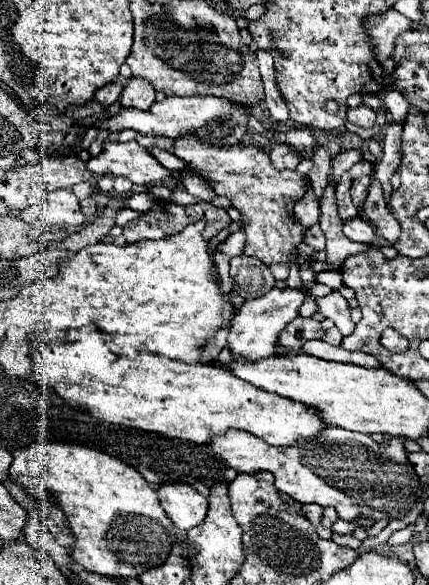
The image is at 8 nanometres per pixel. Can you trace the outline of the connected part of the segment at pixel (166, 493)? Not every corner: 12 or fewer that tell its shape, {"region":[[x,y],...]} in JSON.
{"region":[[158,486],[180,530],[198,526],[208,500],[192,486]]}

